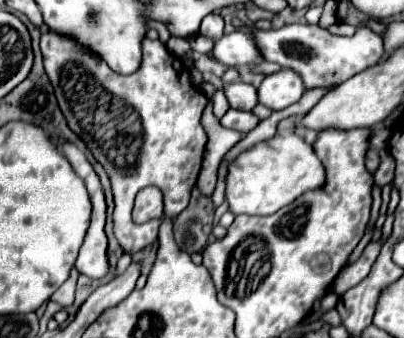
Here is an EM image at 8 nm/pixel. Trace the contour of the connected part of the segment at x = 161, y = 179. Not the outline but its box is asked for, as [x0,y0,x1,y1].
[41,31,207,253]

